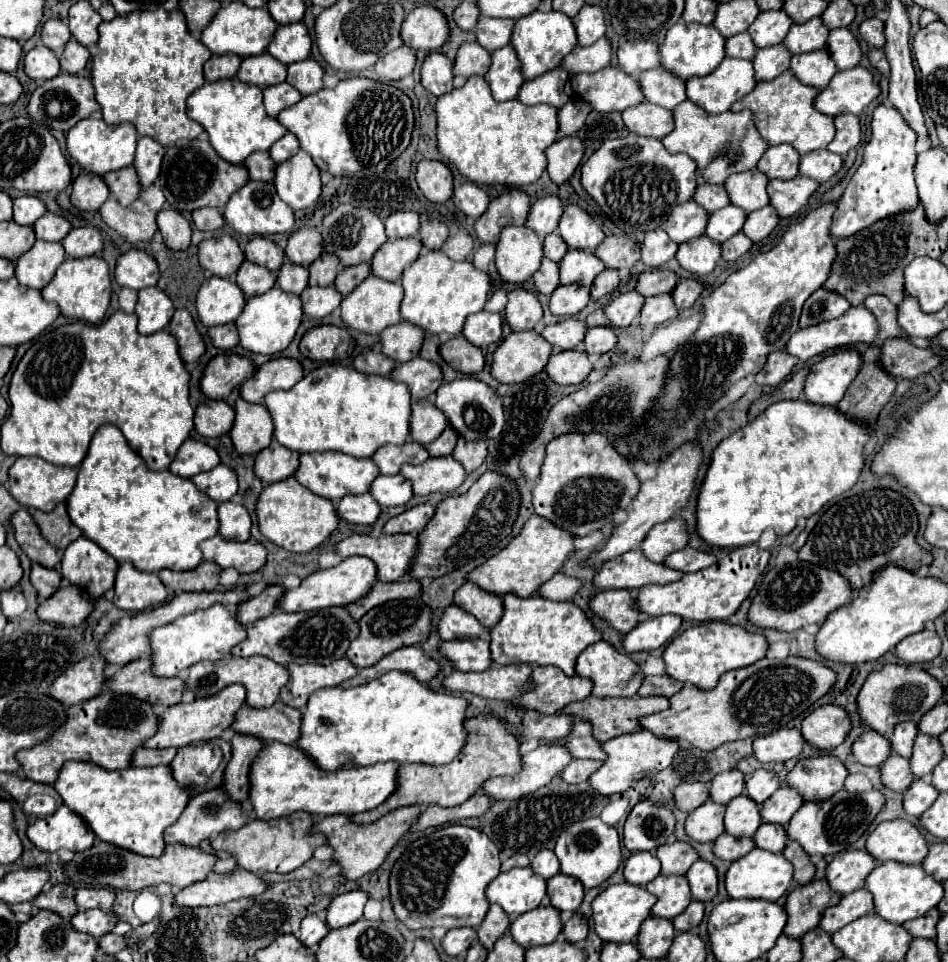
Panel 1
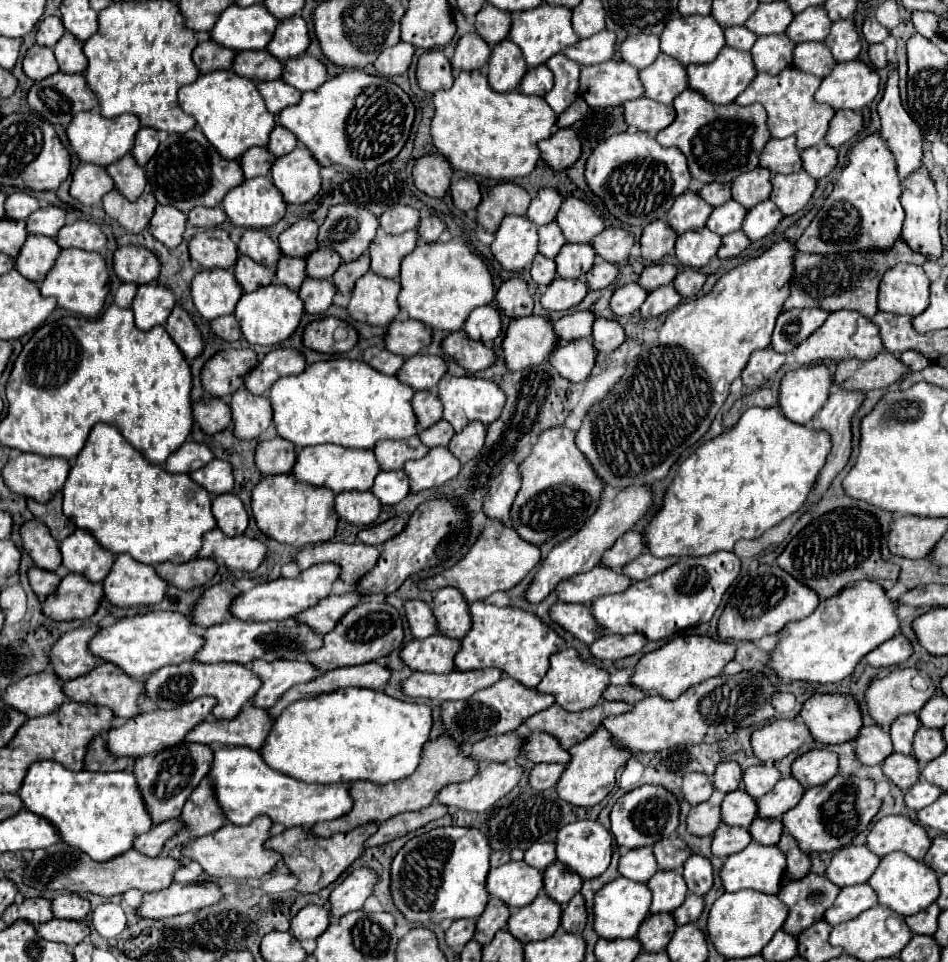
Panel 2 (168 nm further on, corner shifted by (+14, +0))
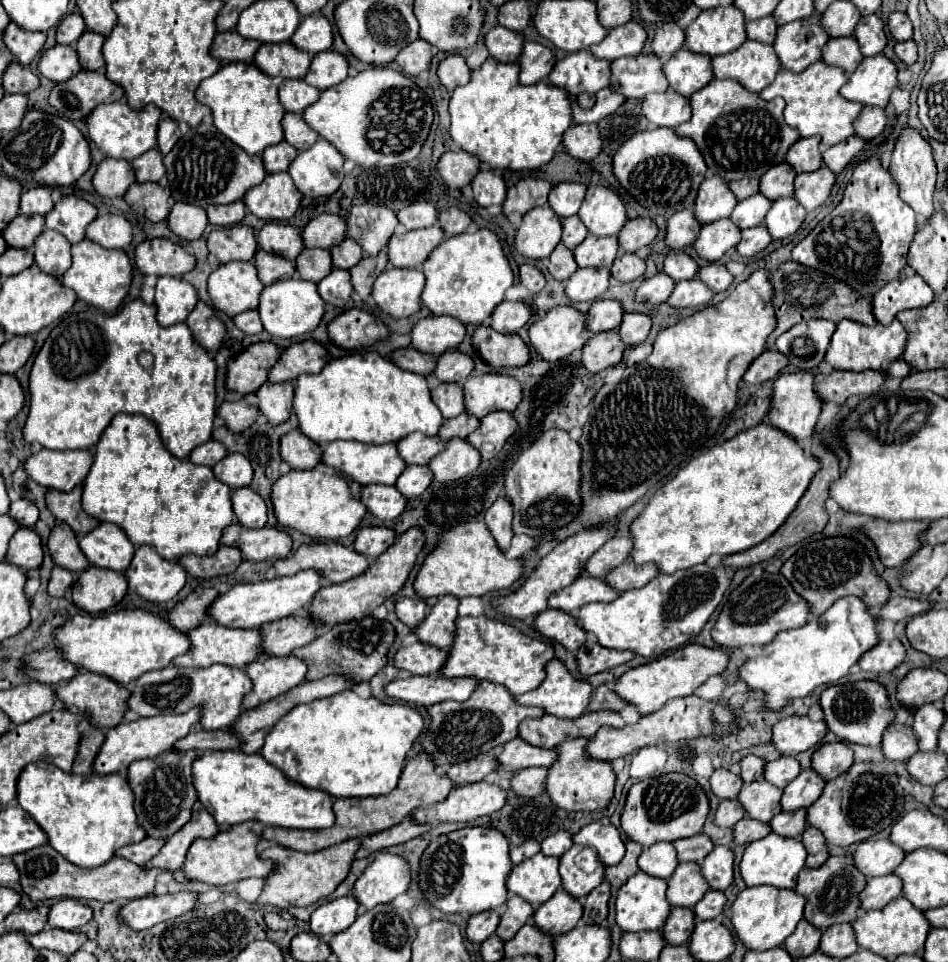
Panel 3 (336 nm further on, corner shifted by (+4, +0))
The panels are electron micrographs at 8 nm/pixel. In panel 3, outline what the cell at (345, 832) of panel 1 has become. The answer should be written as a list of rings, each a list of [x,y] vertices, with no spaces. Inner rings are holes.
[[[350,838],[344,840],[336,846],[324,848],[320,852],[296,852],[284,846],[272,846],[264,850],[260,856],[274,860],[274,870],[268,874],[266,886],[262,894],[258,896],[256,904],[258,906],[278,906],[278,908],[288,908],[288,906],[310,906],[318,902],[320,898],[330,896],[336,886],[348,876],[350,866],[356,858],[356,850],[360,848],[360,838]]]

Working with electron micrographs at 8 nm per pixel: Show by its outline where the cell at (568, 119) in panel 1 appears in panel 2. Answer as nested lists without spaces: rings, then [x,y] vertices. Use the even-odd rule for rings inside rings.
[[[578,96],[578,98],[558,116],[556,126],[558,126],[558,128],[568,128],[568,126],[572,126],[574,122],[582,120],[582,116],[586,114],[586,110],[588,110],[588,104]]]

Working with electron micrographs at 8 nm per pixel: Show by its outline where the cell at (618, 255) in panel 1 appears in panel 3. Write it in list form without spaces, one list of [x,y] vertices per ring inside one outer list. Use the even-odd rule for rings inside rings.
[[[634,218],[628,220],[620,234],[618,234],[618,246],[620,252],[636,252],[642,246],[648,246],[658,234],[658,228],[648,218]]]

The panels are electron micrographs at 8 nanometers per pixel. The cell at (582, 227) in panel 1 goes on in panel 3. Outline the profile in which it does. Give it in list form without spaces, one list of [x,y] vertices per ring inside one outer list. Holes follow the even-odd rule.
[[[588,186],[578,216],[592,236],[616,236],[626,222],[626,208],[610,188]]]

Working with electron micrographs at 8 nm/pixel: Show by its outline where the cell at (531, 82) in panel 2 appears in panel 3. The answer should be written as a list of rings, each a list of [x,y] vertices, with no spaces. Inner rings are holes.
[[[588,50],[566,54],[552,68],[548,84],[564,88],[570,94],[596,94],[608,86],[608,64],[608,60],[598,60]]]

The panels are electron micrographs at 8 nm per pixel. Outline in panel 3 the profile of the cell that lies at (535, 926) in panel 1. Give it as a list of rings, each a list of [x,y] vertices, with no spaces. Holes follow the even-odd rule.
[[[560,888],[550,900],[546,900],[542,906],[534,910],[532,920],[534,926],[540,928],[542,932],[550,936],[560,936],[572,930],[580,920],[580,916],[582,916],[582,904]]]

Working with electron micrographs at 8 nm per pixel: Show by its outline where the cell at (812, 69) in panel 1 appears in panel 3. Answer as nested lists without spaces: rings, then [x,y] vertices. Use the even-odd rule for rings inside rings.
[[[832,38],[822,48],[822,62],[828,66],[842,68],[844,74],[852,74],[856,70],[856,64],[860,64],[864,56],[858,50],[856,38]]]

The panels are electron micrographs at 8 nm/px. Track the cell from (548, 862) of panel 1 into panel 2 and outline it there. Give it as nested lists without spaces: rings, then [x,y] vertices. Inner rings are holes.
[[[536,842],[536,844],[532,844],[526,850],[524,860],[526,860],[526,864],[530,864],[530,866],[534,866],[538,870],[546,870],[546,866],[556,860],[554,842]]]

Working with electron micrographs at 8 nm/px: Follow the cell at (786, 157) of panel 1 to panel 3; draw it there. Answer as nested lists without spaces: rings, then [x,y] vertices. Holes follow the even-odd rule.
[[[810,136],[810,138],[798,138],[788,154],[786,162],[796,170],[796,172],[814,172],[822,166],[822,154],[820,154],[820,138]]]

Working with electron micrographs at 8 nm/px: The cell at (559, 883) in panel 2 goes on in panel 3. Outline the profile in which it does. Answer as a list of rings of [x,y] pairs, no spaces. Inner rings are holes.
[[[572,846],[562,858],[560,858],[560,876],[562,876],[562,888],[574,896],[576,900],[584,900],[590,890],[594,890],[602,880],[604,880],[604,866],[598,864],[598,868],[592,874],[586,874],[574,864],[574,856],[582,848]]]

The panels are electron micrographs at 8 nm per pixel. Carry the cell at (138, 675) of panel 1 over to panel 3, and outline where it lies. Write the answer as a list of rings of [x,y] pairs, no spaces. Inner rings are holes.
[[[82,670],[72,680],[64,682],[62,686],[58,686],[56,688],[56,696],[66,704],[66,708],[78,708],[80,712],[88,712],[92,724],[106,726],[106,728],[114,728],[114,726],[118,726],[124,720],[124,714],[128,710],[130,690],[124,688],[122,684],[110,680],[108,676]]]

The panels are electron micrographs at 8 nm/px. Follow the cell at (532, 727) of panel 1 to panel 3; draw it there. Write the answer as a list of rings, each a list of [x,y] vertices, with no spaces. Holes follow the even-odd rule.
[[[480,754],[472,760],[454,764],[448,770],[448,776],[454,780],[454,786],[466,784],[466,782],[480,782],[484,780],[490,772],[494,772],[498,768],[498,758],[494,754]]]

